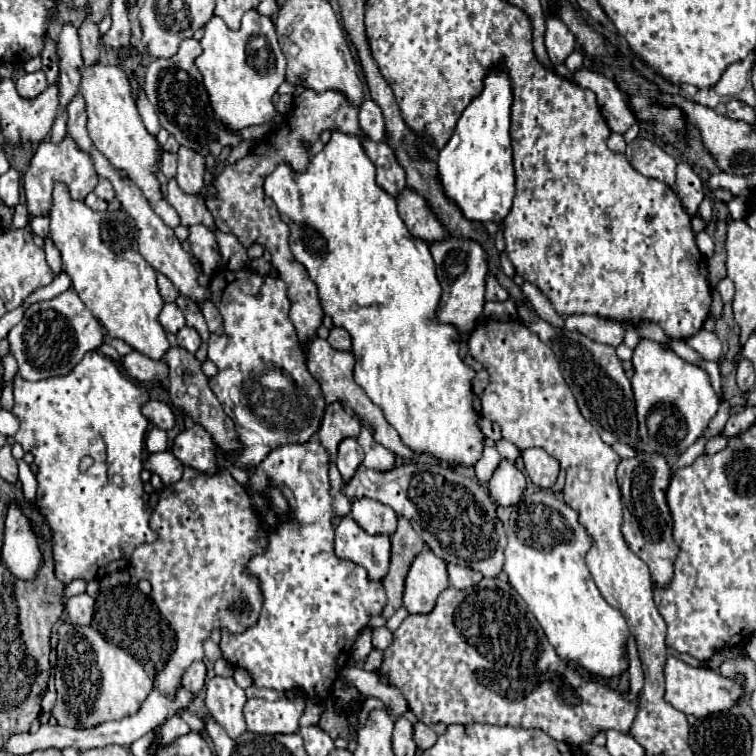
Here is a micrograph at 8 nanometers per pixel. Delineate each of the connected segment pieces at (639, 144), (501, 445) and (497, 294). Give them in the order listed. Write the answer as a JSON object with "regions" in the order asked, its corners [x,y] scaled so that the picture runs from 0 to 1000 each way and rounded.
{"regions":[[[[843,181],[835,189],[829,189],[827,200],[829,213],[835,216],[837,224],[843,224],[853,234],[872,237],[882,242],[885,247],[893,245],[893,218],[896,213],[877,200],[874,192],[856,181]]],[[[668,581],[657,583],[657,597],[663,599],[663,604],[671,604],[671,607],[676,607],[676,610],[681,610],[681,607],[689,604],[689,594],[687,594],[684,589],[668,583]]],[[[647,364],[644,366],[644,388],[642,388],[642,398],[671,398],[673,388],[660,377],[660,372]]]]}

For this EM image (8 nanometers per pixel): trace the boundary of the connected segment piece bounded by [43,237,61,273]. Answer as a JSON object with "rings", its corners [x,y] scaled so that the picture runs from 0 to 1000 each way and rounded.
{"rings":[[[60,313],[60,327],[57,327],[57,329],[60,329],[62,348],[67,351],[67,356],[70,356],[73,361],[78,361],[78,358],[81,358],[81,335],[73,329],[67,313]]]}

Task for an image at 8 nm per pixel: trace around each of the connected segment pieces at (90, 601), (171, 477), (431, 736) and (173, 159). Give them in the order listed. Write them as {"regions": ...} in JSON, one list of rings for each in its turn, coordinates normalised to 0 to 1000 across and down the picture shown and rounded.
{"regions":[[[[115,784],[99,787],[89,795],[89,813],[91,821],[99,827],[118,827],[123,816],[123,806],[126,806],[126,792]]],[[[224,594],[213,599],[200,599],[190,610],[189,618],[208,626],[218,642],[229,642],[242,626],[242,612]]],[[[552,954],[552,956],[546,959],[546,980],[552,983],[554,991],[567,991],[570,985],[575,985],[578,972],[575,972],[575,967],[573,967],[567,959]]],[[[216,200],[213,205],[213,226],[221,237],[231,234],[231,224],[234,224],[234,202],[224,202],[224,200]]]]}

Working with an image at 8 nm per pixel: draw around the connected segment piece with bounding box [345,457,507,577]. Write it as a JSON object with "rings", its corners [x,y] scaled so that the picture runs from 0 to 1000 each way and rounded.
{"rings":[[[554,604],[552,612],[522,615],[515,623],[496,623],[478,615],[470,631],[456,642],[462,660],[491,657],[517,668],[528,681],[536,681],[567,726],[591,745],[620,742],[623,753],[636,755],[642,763],[655,763],[665,750],[665,726],[671,708],[655,681],[655,665],[634,636],[620,634],[604,620],[583,618],[578,610]]]}

